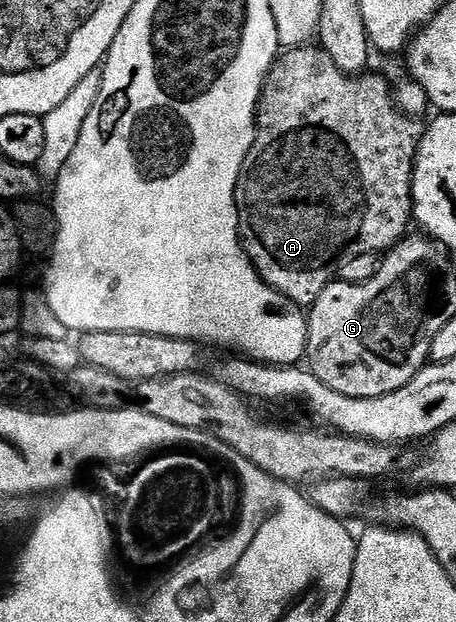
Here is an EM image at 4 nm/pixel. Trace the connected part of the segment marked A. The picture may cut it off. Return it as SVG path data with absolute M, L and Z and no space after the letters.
M318 45L296 46L280 53L275 59L275 65L271 67L263 82L263 91L259 93L259 105L255 111L255 139L249 156L245 156L245 164L241 168L235 189L235 203L239 213L239 240L243 243L243 253L255 265L255 271L278 294L284 294L288 300L300 308L310 308L315 302L315 297L328 284L336 281L339 268L343 263L366 254L382 255L403 241L408 233L407 225L410 227L413 222L411 181L415 167L415 153L421 137L421 126L418 126L413 119L406 118L395 107L386 80L371 73L367 72L362 76L342 74L337 64L333 64L331 57Z

